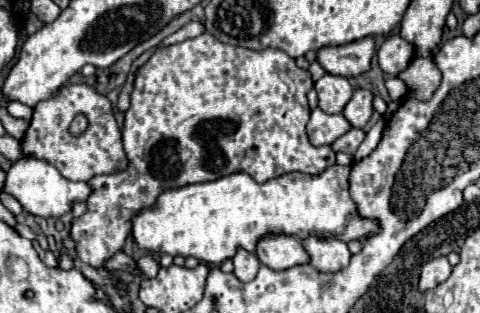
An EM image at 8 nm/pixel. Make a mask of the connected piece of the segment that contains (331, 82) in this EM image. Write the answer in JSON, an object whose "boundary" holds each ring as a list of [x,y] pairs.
{"boundary":[[[324,74],[316,80],[314,88],[318,92],[318,108],[326,114],[340,114],[354,92],[348,78],[334,74]]]}

